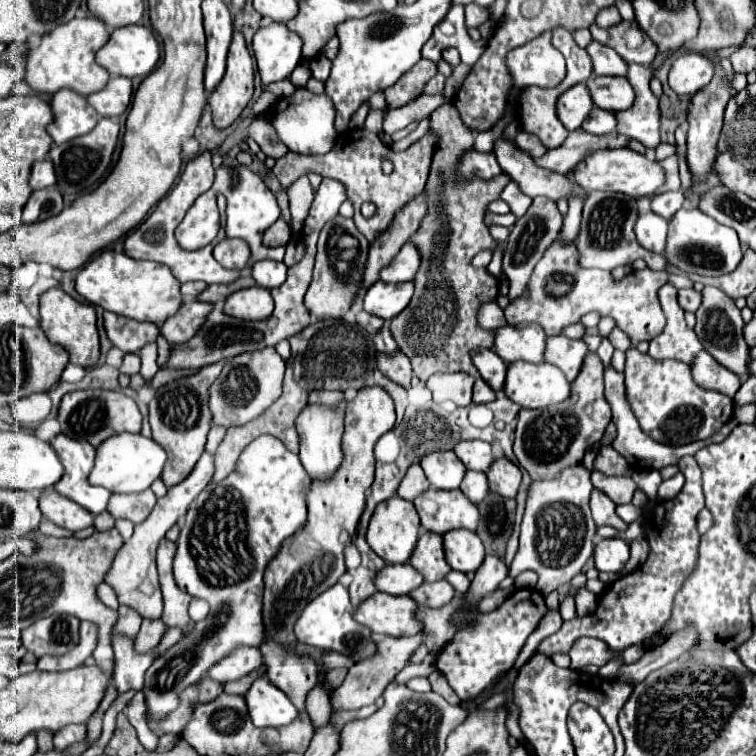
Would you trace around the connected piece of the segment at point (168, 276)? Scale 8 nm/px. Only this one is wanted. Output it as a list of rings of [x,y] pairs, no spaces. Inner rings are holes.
[[[105,249],[93,257],[75,279],[75,291],[91,305],[99,305],[105,311],[113,311],[137,321],[153,321],[157,325],[161,325],[167,317],[171,317],[171,313],[175,313],[175,309],[179,309],[179,285],[181,283],[175,281],[173,273],[165,265],[137,261],[113,249]]]

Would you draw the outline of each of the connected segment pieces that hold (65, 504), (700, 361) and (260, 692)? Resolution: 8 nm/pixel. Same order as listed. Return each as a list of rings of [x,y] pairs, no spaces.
[[[49,491],[39,499],[41,513],[55,525],[69,529],[69,531],[81,531],[93,525],[93,515],[87,513],[81,505],[75,505],[75,501],[67,501],[65,497],[59,497],[59,493]]]
[[[699,351],[691,363],[693,381],[705,389],[715,389],[727,397],[733,397],[741,385],[741,379],[719,365],[707,351]]]
[[[267,677],[253,681],[249,691],[245,693],[245,701],[251,721],[257,727],[283,727],[293,723],[299,715],[291,699],[271,681],[267,681]]]

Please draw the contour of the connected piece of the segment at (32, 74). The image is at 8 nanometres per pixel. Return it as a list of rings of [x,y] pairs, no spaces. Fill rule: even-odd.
[[[83,17],[71,19],[51,33],[41,37],[41,43],[29,51],[27,67],[25,67],[25,81],[37,93],[55,93],[63,87],[75,89],[85,97],[103,89],[109,79],[109,71],[97,65],[95,53],[105,45],[109,39],[111,29],[99,17]]]

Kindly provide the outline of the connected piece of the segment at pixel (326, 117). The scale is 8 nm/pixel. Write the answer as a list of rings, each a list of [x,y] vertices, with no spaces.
[[[299,87],[289,99],[279,101],[273,109],[269,109],[267,115],[275,133],[287,145],[289,151],[305,155],[323,155],[335,143],[337,137],[337,131],[333,127],[335,107],[327,95],[313,95],[306,87]]]

